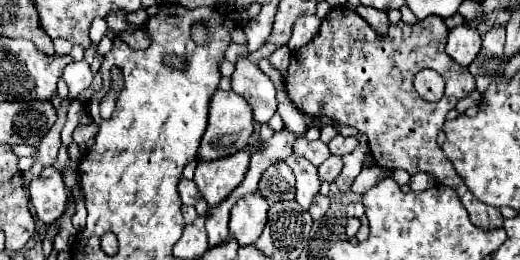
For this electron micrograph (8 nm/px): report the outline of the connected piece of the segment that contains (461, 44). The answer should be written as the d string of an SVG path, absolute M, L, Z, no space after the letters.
M457 26L449 30L447 38L447 54L461 66L469 66L473 58L479 54L481 34L469 26Z

